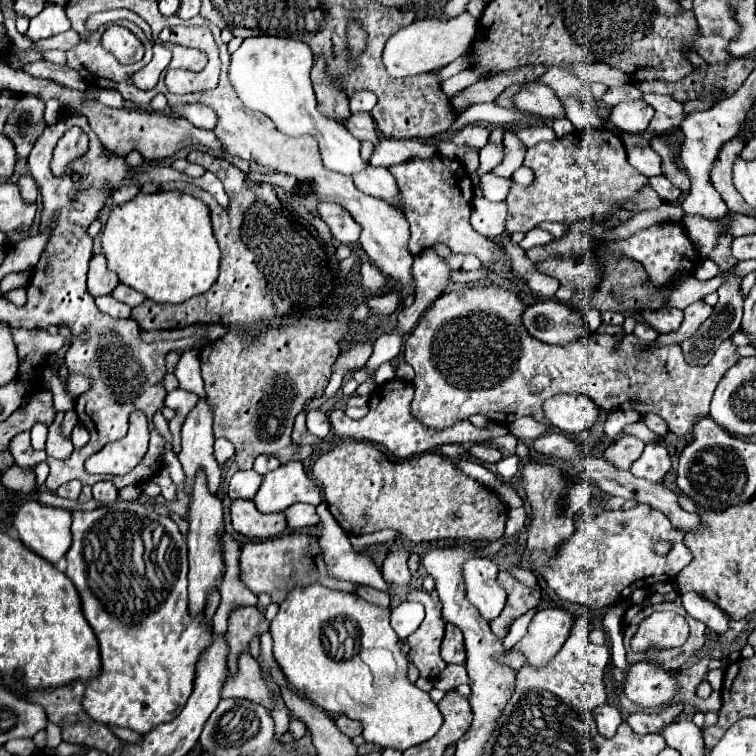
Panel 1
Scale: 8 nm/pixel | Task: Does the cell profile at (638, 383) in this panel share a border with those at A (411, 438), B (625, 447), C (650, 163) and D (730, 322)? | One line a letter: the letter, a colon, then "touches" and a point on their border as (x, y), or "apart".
A: touches (422, 422)
B: apart
C: apart
D: touches (711, 357)

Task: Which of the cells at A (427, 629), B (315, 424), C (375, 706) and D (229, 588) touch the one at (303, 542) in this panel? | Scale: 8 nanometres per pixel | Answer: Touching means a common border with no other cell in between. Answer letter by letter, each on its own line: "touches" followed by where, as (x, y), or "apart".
A: apart
B: apart
C: touches (321, 584)
D: touches (239, 573)

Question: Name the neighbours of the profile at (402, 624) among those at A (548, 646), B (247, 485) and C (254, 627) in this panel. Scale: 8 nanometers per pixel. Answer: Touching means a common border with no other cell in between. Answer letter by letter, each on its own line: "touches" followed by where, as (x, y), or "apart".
A: apart
B: apart
C: apart

